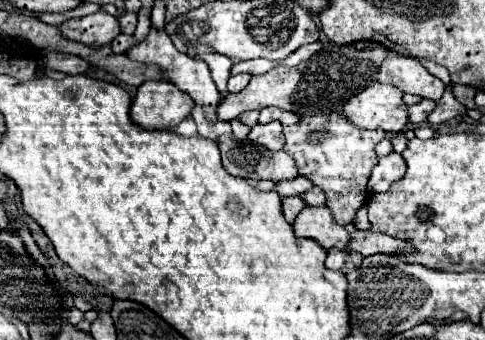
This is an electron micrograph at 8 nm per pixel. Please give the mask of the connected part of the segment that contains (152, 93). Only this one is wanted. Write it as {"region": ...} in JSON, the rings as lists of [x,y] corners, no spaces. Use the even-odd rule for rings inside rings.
{"region":[[[150,80],[138,86],[130,106],[130,118],[146,130],[172,130],[190,116],[192,108],[194,100],[180,92],[172,82]]]}

